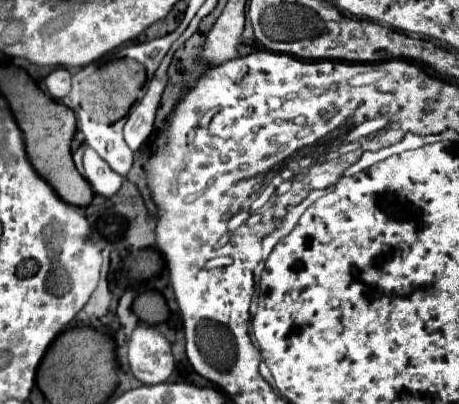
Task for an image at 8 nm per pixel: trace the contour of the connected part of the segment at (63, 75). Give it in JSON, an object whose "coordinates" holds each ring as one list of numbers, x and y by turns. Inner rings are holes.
{"coordinates":[[55,69,47,75,45,85,53,99,63,99,71,91,71,73,65,69]]}

